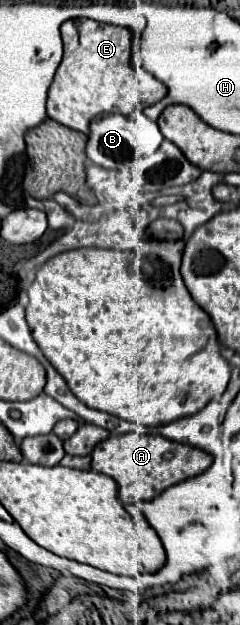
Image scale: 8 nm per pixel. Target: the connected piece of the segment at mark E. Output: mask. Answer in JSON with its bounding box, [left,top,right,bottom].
[47,19,167,133]

